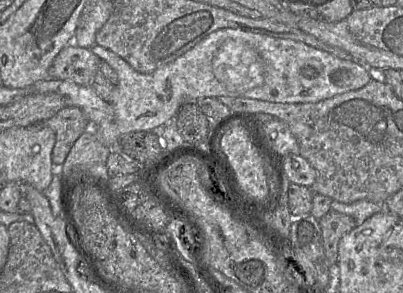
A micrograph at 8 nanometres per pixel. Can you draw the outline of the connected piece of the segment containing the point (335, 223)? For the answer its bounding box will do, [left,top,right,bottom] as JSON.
[319,210,356,267]

